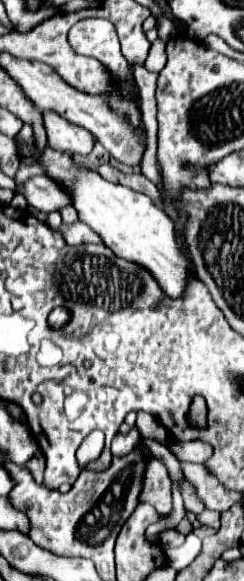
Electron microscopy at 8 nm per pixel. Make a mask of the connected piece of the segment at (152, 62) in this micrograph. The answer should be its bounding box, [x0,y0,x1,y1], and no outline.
[144,38,166,72]

